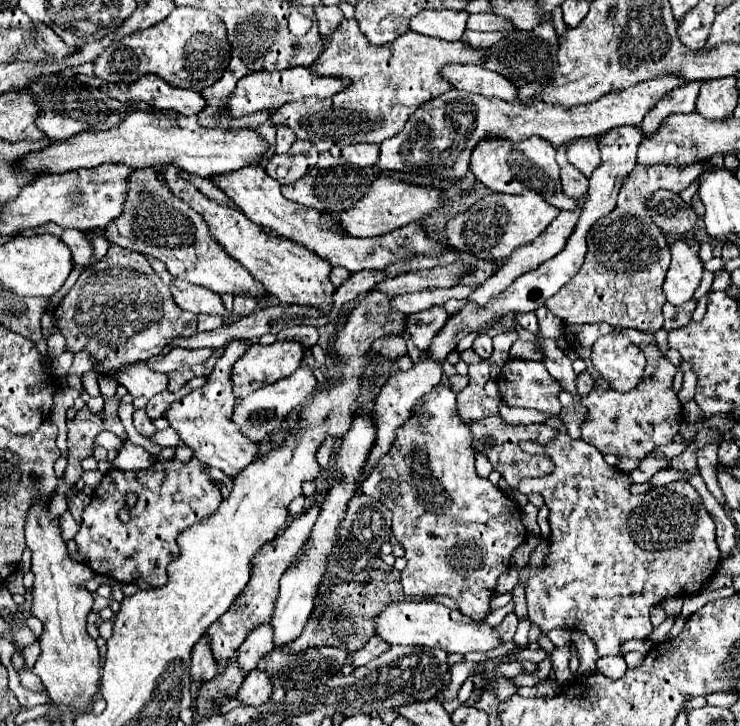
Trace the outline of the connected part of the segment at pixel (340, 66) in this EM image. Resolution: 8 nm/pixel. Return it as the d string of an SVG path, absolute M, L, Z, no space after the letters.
M344 19L338 31L330 35L330 43L326 43L324 53L310 69L322 75L348 77L352 79L352 85L330 99L300 99L298 103L286 103L286 107L274 111L274 125L286 123L298 139L314 143L320 153L328 151L332 145L380 145L384 139L398 135L406 119L420 105L452 89L440 73L444 65L482 65L484 61L486 49L482 47L476 49L466 41L440 41L414 31L406 31L392 43L374 47L358 31L358 23L354 23L354 19Z

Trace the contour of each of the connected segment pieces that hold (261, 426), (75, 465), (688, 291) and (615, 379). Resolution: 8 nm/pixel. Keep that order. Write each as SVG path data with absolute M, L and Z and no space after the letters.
M302 365L294 375L280 379L274 385L266 385L260 387L258 391L250 393L244 399L238 399L234 405L234 413L232 413L232 421L238 425L238 429L254 443L260 443L262 439L266 439L272 431L278 431L282 421L296 411L298 407L302 407L316 391L316 381L312 375L312 369L308 365Z
M88 407L80 409L72 421L68 421L68 465L64 471L66 483L76 483L82 475L80 461L92 455L94 439L104 429L102 423L104 413L90 413Z
M678 239L670 243L672 263L664 281L666 299L674 305L682 305L692 299L694 291L702 279L702 261L698 257L700 241L696 239Z
M621 332L600 337L592 349L592 363L616 391L630 391L643 378L646 358Z

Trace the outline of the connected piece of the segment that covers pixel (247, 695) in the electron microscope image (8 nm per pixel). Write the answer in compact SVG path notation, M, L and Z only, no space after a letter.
M254 671L254 675L248 675L242 683L242 687L236 693L236 699L246 707L260 707L266 703L272 695L274 687L268 675L262 675L262 671Z

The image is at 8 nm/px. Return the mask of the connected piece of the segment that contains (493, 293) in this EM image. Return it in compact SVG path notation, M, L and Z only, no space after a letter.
M578 205L578 209L572 211L572 213L570 213L570 211L560 211L560 215L554 219L554 223L550 223L550 227L548 227L538 239L534 239L534 243L528 243L526 247L518 247L518 251L514 251L514 253L496 269L496 273L494 273L482 287L478 287L478 289L468 297L468 303L474 303L476 307L484 307L490 299L494 299L494 297L498 297L502 291L506 291L506 289L514 283L516 277L520 277L520 275L524 275L524 273L536 269L540 263L544 263L544 261L552 259L554 255L558 255L558 251L562 251L562 247L566 245L566 239L570 237L570 231L572 231L572 227L574 227L574 219L578 219L578 211L580 211L580 209L582 209L582 205Z

